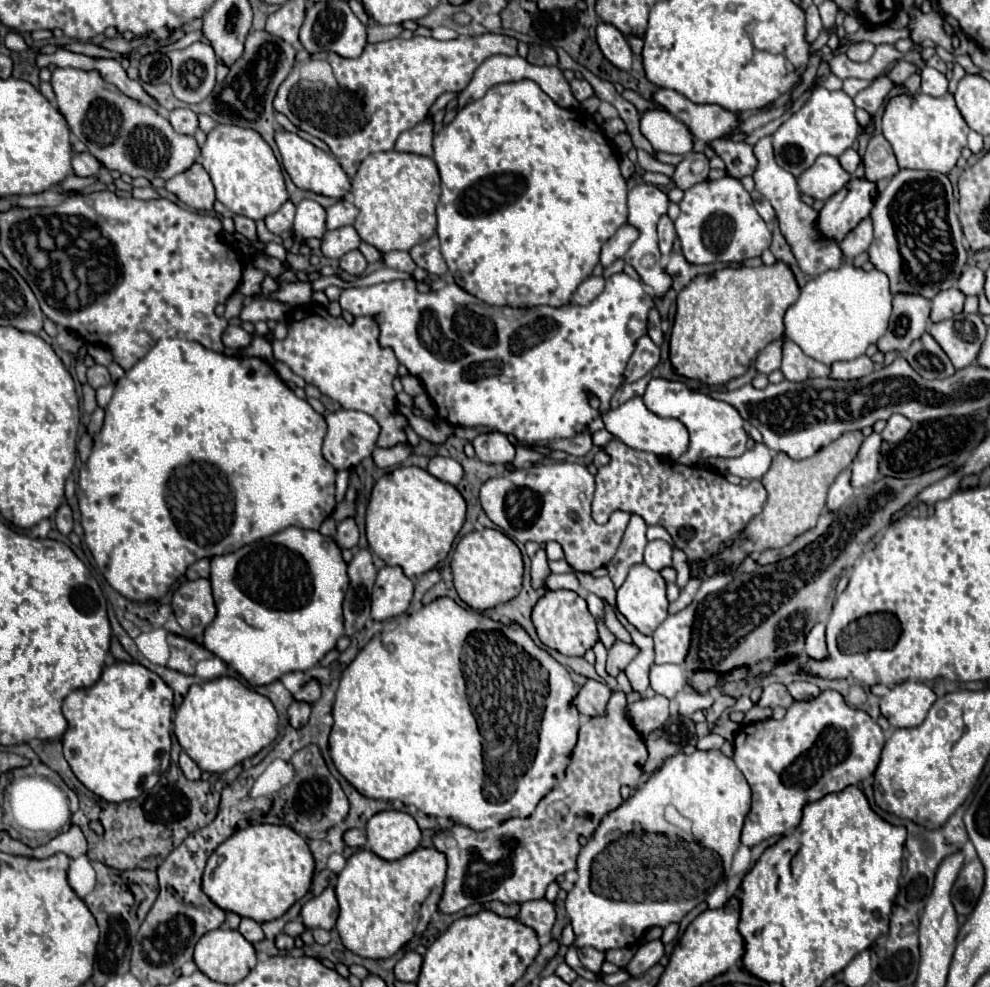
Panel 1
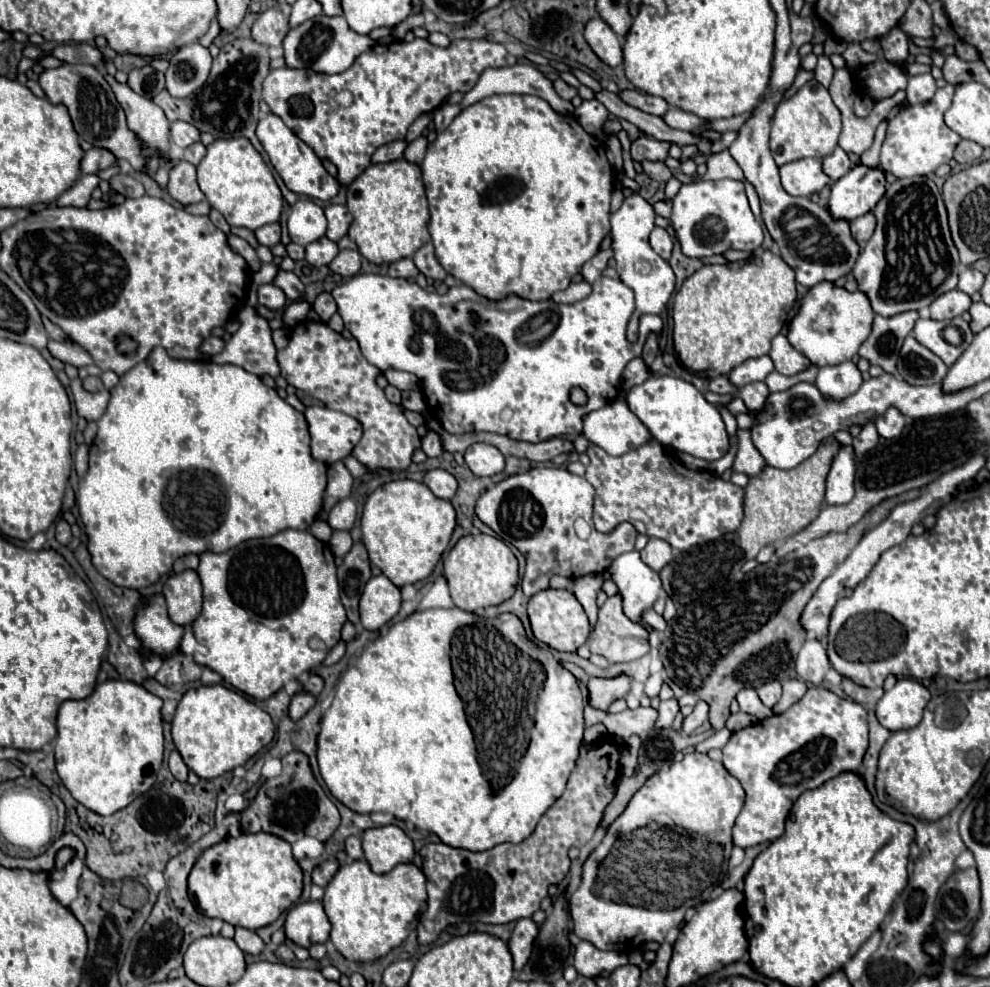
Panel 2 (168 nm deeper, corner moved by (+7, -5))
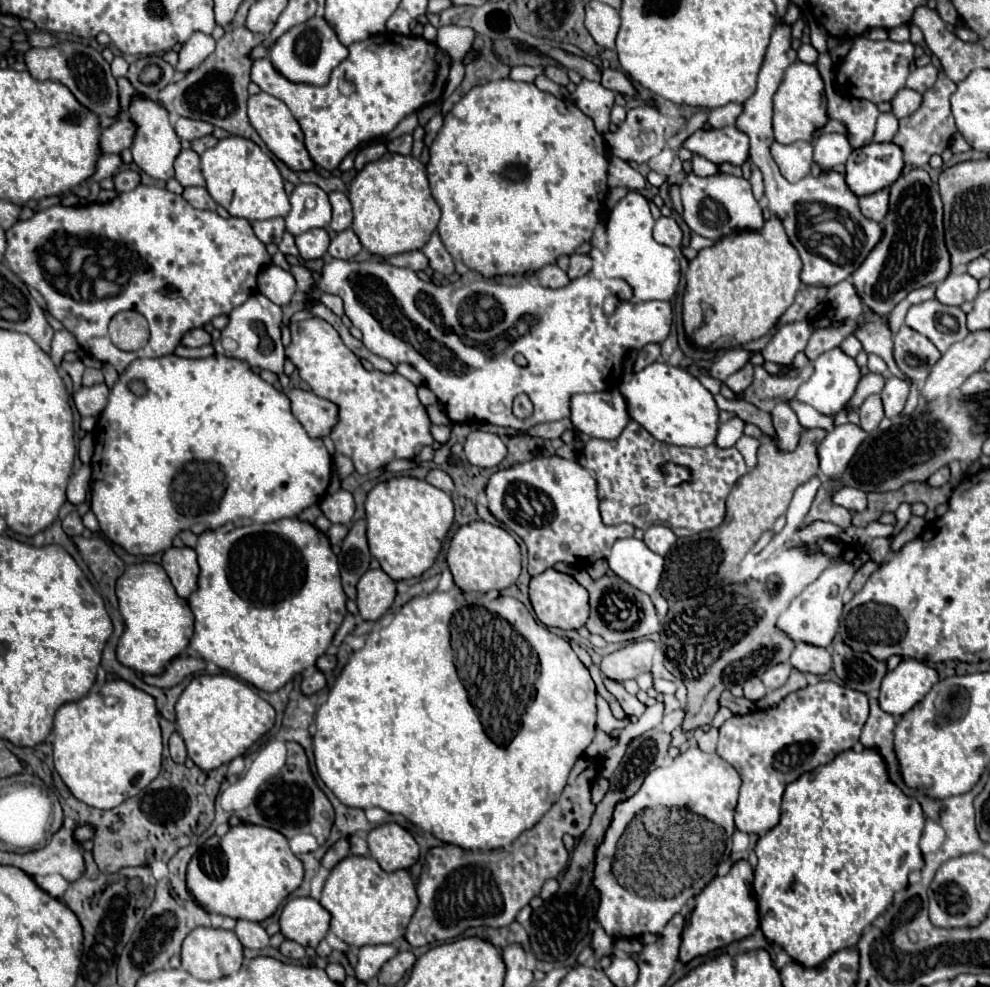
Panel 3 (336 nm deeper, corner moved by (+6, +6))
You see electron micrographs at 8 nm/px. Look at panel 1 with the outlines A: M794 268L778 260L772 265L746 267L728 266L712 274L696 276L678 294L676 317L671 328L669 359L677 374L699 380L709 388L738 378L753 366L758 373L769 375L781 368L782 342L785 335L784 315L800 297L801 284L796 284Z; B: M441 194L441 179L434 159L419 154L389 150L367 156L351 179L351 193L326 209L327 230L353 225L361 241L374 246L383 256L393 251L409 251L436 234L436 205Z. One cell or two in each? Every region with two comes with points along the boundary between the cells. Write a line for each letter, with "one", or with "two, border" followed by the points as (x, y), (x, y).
A: two, border (782, 339), (779, 338), (768, 343), (755, 356), (752, 365)
B: two, border (351, 196), (352, 203), (358, 210), (353, 224)

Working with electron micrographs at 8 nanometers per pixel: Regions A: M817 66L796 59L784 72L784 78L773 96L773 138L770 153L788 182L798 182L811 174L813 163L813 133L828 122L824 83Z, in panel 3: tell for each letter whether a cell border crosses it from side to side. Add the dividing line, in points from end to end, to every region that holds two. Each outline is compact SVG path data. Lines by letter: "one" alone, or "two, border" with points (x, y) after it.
A: two, border (775, 141), (785, 144), (797, 140), (812, 142)

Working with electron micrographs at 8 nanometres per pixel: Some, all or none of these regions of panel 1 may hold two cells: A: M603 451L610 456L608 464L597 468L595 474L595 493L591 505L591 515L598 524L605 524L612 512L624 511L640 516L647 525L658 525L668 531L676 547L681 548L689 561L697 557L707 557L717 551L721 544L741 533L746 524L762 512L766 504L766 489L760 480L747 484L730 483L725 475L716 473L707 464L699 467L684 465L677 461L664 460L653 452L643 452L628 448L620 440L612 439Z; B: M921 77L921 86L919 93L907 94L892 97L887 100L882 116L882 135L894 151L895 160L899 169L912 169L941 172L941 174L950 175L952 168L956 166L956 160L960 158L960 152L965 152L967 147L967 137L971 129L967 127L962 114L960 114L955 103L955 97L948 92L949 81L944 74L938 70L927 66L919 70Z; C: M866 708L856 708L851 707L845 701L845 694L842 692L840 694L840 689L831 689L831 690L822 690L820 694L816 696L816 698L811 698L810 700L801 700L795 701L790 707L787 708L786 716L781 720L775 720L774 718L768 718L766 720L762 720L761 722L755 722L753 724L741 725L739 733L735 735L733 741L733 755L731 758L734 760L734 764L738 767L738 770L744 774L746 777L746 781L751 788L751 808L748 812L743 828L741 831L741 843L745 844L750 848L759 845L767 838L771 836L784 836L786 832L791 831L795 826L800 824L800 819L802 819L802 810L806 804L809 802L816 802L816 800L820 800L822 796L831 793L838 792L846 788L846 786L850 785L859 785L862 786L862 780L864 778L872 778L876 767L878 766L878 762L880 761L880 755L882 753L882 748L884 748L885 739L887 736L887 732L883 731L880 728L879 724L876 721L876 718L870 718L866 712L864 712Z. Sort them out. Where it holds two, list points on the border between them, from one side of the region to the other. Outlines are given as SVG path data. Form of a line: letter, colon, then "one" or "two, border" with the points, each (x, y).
A: one
B: two, border (947, 92), (938, 96), (923, 92), (919, 93)
C: one

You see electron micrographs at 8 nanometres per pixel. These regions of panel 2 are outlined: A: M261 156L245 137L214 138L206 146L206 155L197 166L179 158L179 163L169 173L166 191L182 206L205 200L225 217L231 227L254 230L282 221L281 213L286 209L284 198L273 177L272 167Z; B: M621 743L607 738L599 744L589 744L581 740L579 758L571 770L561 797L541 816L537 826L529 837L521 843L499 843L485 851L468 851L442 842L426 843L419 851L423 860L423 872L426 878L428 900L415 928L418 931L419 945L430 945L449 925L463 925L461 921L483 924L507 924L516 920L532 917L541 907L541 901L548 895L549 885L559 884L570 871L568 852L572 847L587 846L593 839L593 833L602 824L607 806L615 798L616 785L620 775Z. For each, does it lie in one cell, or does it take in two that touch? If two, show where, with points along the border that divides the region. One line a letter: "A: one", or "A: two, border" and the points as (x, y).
A: two, border (196, 166), (195, 175), (198, 187), (203, 193), (205, 200)
B: one

